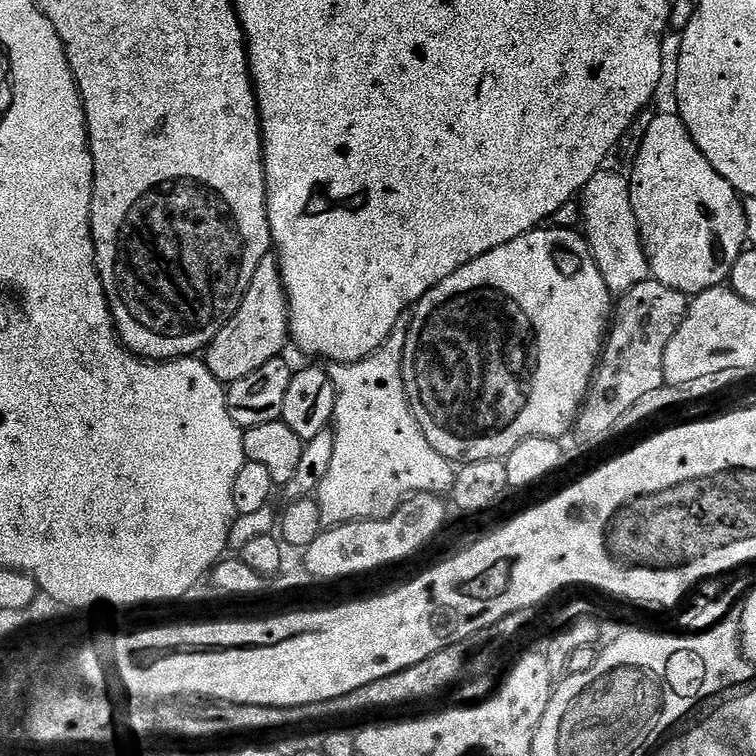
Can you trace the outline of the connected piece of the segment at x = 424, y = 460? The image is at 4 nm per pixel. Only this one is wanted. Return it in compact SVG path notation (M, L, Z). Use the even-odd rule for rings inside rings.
M405 314L394 322L394 330L366 358L353 364L332 364L330 375L336 391L336 405L332 415L334 425L334 458L330 470L317 486L314 499L320 511L320 522L325 529L337 528L355 520L384 520L392 516L410 496L422 492L433 494L451 493L456 481L457 469L422 434L418 418L414 418L408 395L404 389L404 351L411 315Z

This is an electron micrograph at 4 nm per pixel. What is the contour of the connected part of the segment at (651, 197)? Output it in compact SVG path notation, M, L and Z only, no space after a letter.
M653 115L646 138L642 138L642 150L638 150L638 158L628 176L628 185L651 279L691 298L699 292L721 287L731 277L734 262L738 262L746 247L746 218L740 193L706 162L679 115L671 115Z

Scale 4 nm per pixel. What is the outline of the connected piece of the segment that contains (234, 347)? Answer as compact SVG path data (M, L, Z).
M270 254L258 262L258 270L254 270L254 278L250 278L250 286L238 310L208 343L202 359L210 374L227 386L238 382L238 378L246 378L246 374L254 374L258 366L266 366L266 362L277 359L289 344L288 295L282 282L280 261Z

